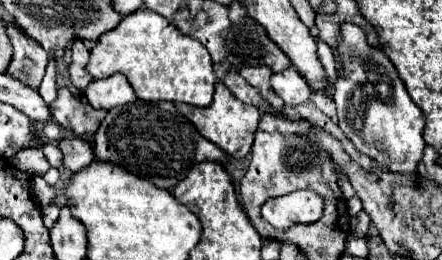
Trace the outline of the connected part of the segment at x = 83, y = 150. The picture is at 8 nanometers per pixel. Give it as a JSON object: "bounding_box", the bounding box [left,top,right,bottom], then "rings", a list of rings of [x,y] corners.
{"bounding_box":[58,138,94,172],"rings":[[[64,138],[58,148],[64,154],[64,168],[72,170],[72,172],[80,172],[84,170],[92,160],[94,160],[94,150],[90,146],[90,142],[82,140],[82,138]]]}

